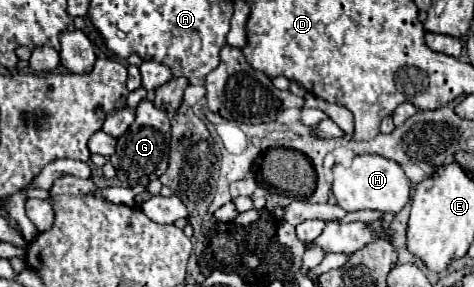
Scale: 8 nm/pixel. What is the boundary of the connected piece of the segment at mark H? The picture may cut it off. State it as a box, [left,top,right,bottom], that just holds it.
[332,155,410,213]

